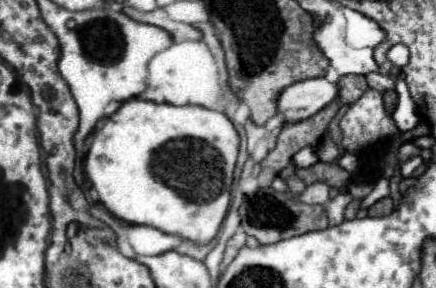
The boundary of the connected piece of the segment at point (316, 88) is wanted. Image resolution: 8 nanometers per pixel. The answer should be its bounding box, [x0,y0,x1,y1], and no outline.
[277,78,337,124]

